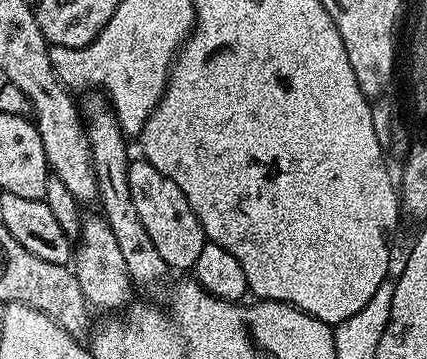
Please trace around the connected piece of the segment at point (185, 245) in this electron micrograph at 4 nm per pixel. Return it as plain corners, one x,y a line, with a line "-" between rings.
138,157
131,162
128,169
128,189
132,189
132,202
136,205
136,213
140,221
144,221
144,229
148,229
148,237
152,237
152,245
164,257
167,268
189,272
200,257
200,249
204,249
207,237
196,213
192,213
192,205
188,205
188,197
180,193
176,181
164,177
160,169
156,169
145,158

